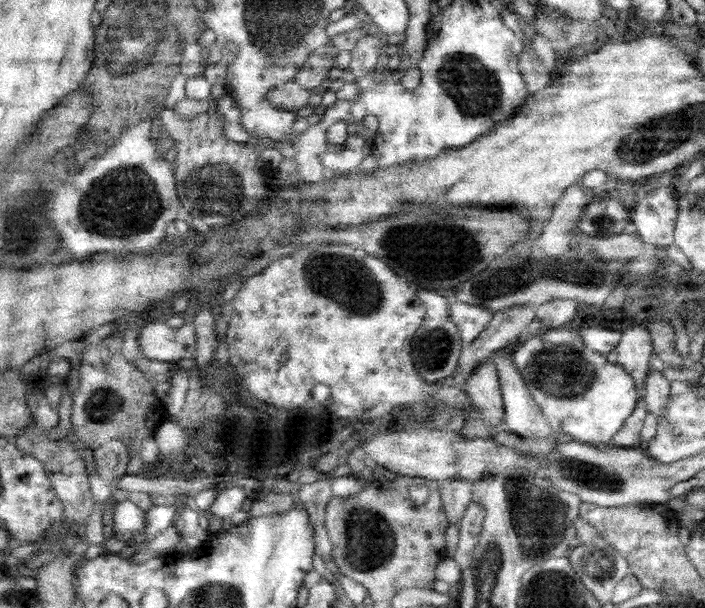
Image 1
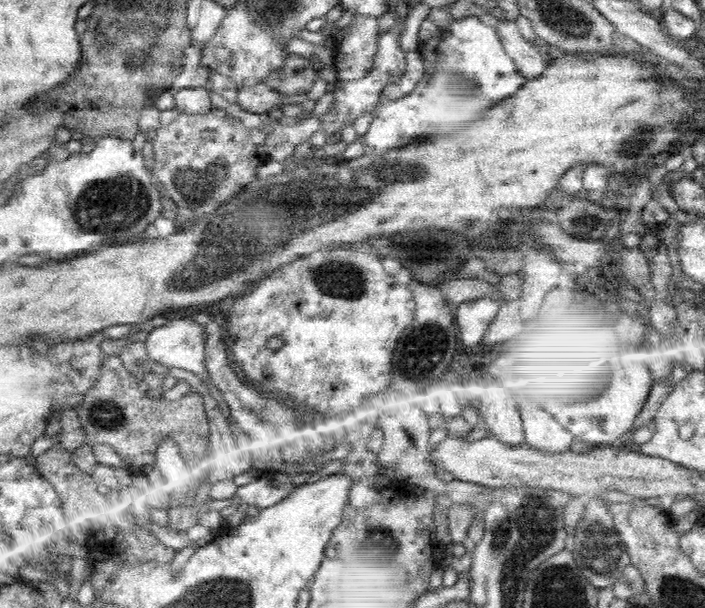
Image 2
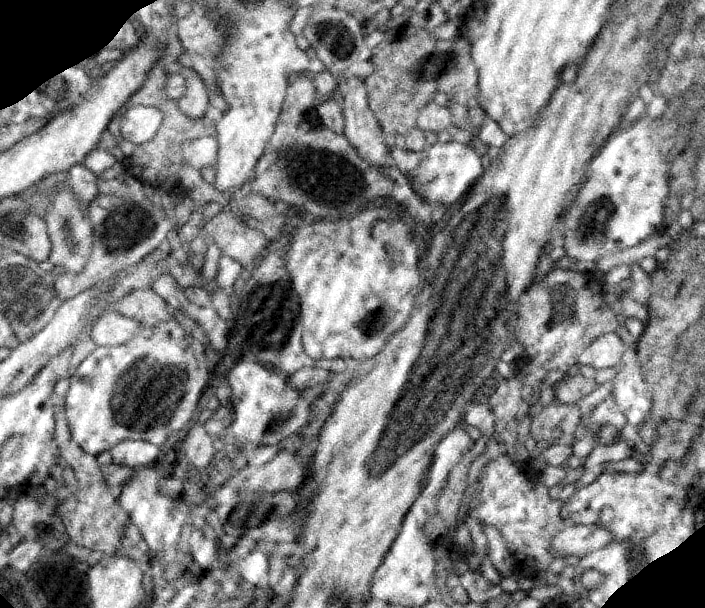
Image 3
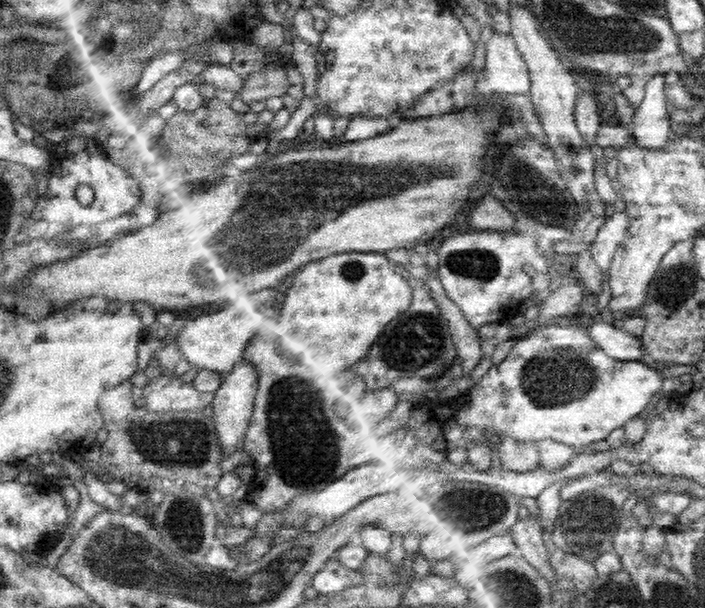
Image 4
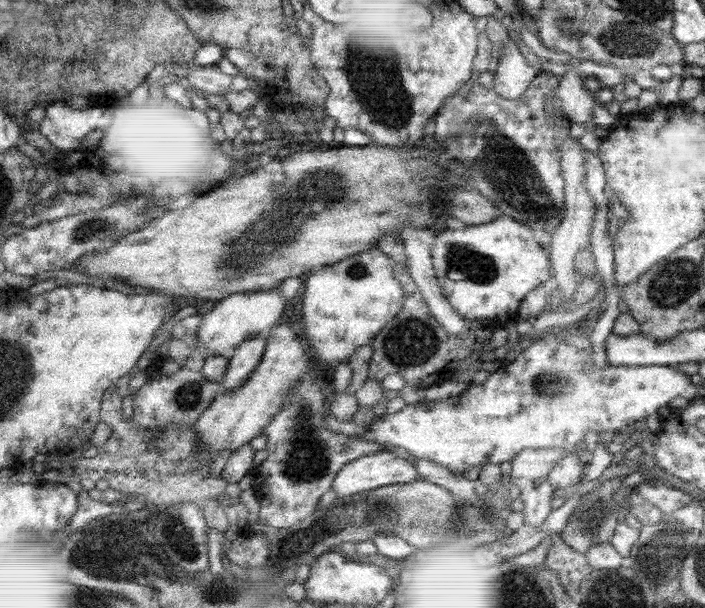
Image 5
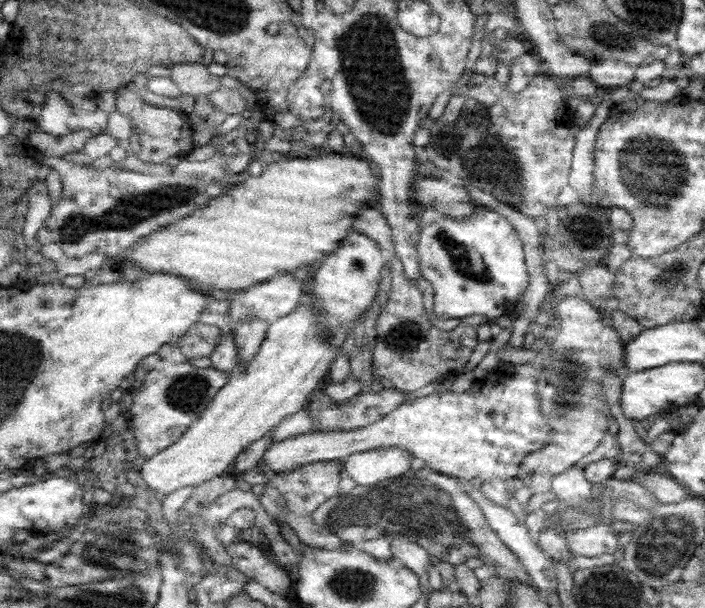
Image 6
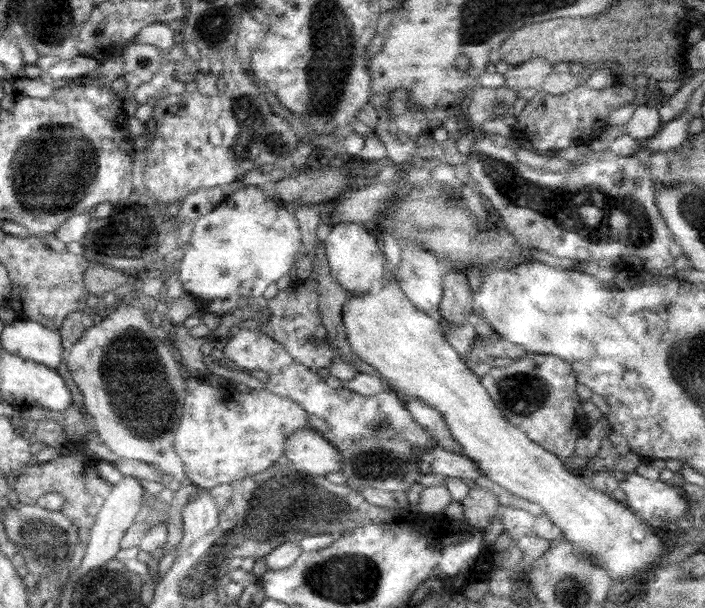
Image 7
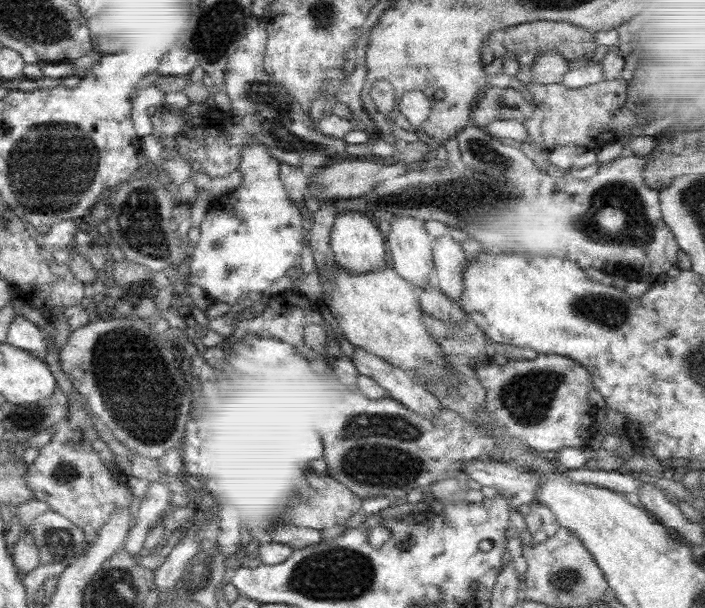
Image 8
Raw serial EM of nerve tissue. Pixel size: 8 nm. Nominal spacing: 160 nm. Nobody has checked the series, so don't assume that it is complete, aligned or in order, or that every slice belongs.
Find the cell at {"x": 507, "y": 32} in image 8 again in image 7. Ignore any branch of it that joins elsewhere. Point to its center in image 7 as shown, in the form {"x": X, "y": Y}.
{"x": 644, "y": 32}

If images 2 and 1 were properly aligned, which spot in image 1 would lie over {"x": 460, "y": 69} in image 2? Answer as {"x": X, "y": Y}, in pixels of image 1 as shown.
{"x": 466, "y": 67}

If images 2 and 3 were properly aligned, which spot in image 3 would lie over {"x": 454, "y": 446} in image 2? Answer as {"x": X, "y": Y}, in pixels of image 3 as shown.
{"x": 185, "y": 262}

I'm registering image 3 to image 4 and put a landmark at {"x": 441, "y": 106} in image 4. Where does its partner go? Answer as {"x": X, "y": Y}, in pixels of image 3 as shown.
{"x": 417, "y": 510}

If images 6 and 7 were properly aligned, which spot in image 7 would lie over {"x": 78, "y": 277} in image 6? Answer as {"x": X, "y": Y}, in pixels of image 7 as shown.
{"x": 626, "y": 277}

